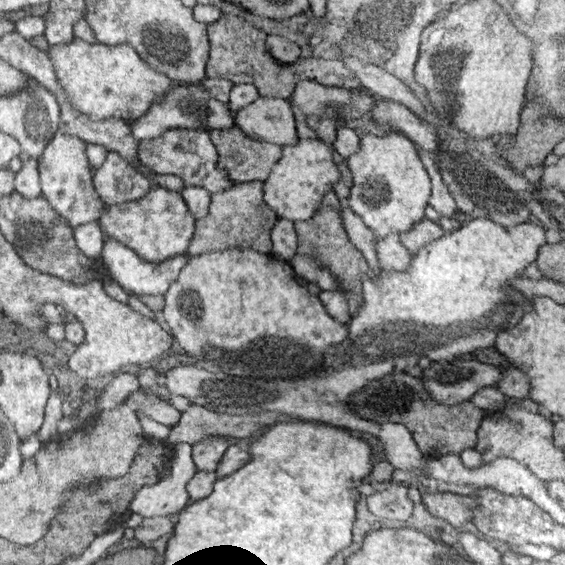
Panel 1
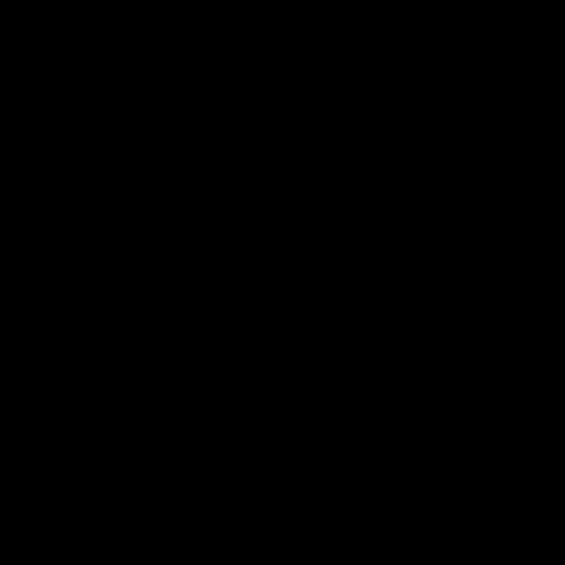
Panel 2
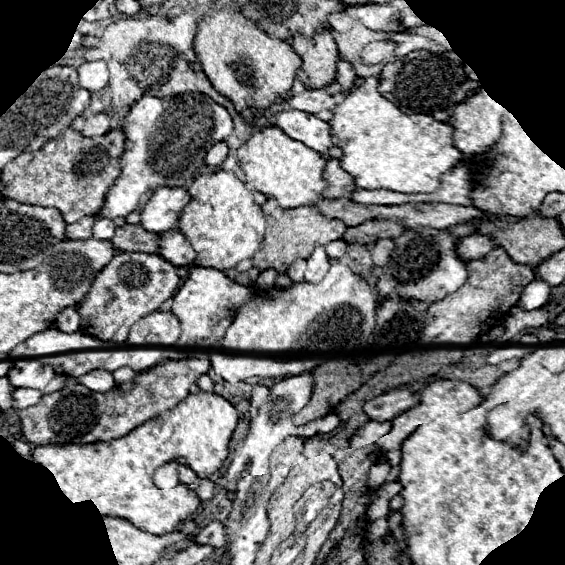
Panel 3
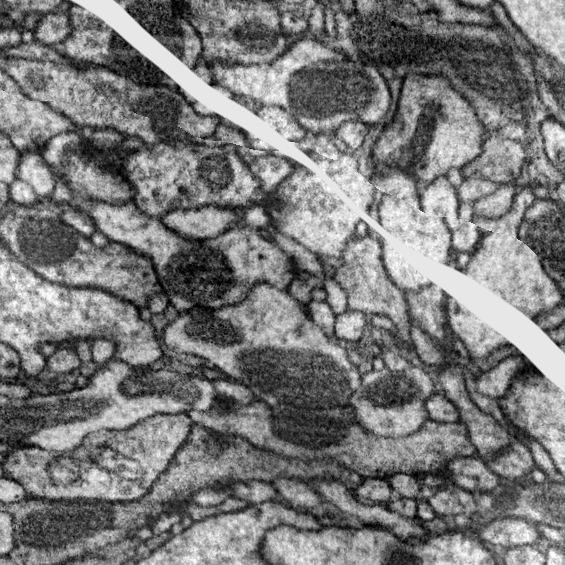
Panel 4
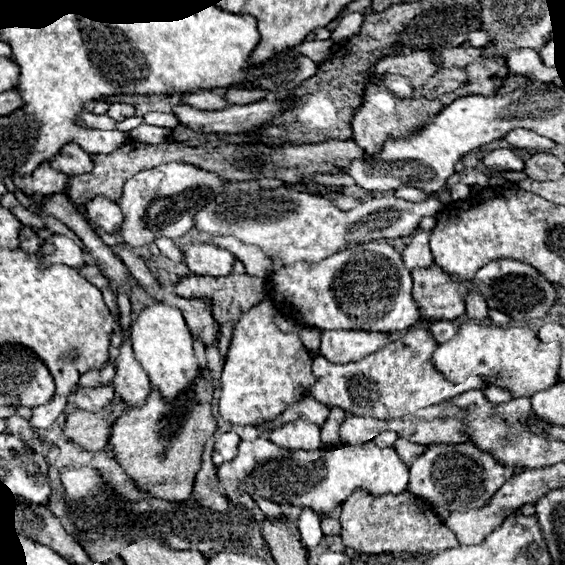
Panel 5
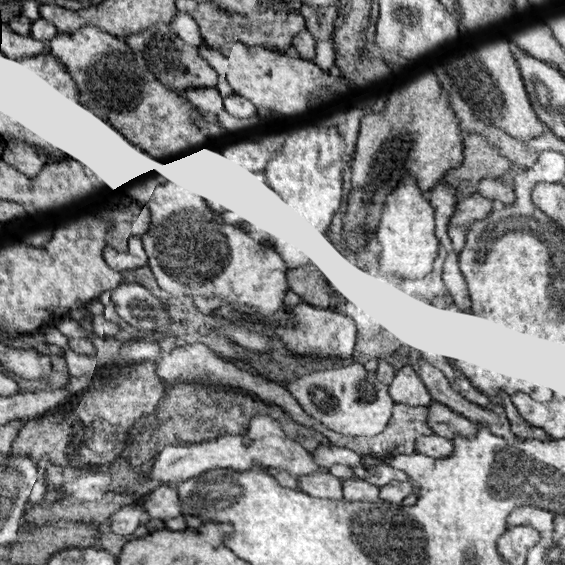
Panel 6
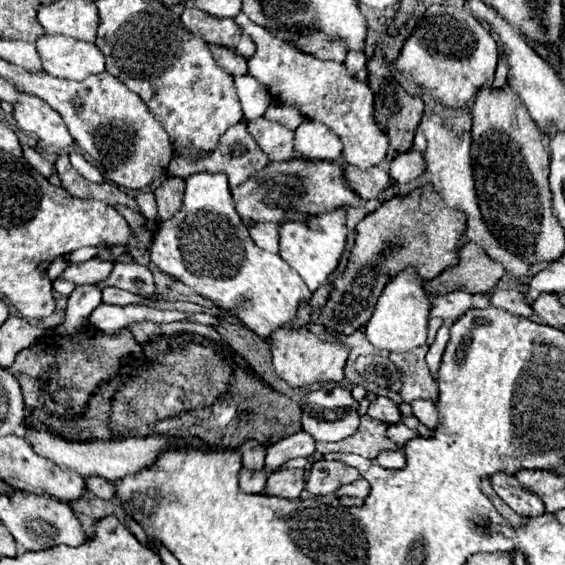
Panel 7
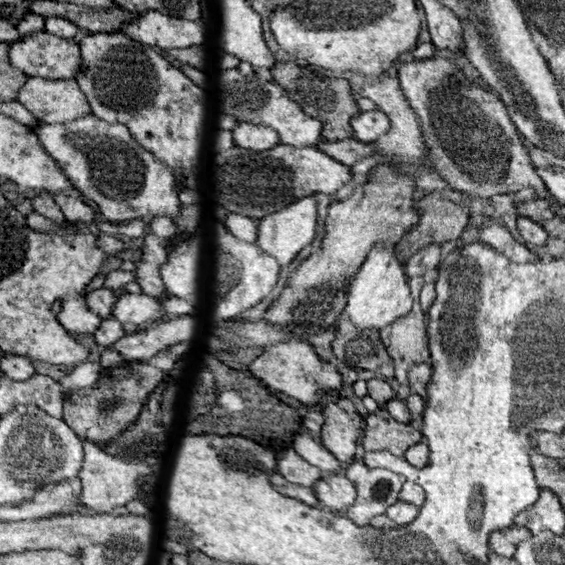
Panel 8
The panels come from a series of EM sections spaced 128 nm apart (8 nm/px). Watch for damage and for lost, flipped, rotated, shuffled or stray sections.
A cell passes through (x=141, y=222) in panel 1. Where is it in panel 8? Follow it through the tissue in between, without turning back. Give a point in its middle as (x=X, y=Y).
(x=249, y=181)

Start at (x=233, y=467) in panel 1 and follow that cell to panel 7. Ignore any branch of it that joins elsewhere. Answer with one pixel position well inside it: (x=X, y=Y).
(x=289, y=483)

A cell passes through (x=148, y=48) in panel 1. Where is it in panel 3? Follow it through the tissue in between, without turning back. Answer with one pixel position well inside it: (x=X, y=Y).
(x=5, y=237)

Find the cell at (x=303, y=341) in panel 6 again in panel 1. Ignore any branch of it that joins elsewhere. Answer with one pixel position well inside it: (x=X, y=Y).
(x=337, y=303)

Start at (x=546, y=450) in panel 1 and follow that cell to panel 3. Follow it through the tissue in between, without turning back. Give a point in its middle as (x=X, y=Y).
(x=535, y=240)

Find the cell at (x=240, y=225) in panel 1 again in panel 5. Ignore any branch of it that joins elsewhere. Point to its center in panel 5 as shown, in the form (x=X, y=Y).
(x=310, y=408)

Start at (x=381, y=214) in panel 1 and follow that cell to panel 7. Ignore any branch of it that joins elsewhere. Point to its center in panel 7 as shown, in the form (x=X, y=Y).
(x=398, y=326)

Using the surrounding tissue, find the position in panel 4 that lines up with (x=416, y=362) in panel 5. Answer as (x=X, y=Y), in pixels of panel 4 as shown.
(x=162, y=190)

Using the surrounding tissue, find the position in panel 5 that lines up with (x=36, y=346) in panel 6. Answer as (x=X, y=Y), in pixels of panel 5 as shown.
(x=490, y=179)

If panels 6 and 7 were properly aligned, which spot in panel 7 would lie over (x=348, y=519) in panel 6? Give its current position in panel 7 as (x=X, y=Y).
(x=291, y=517)

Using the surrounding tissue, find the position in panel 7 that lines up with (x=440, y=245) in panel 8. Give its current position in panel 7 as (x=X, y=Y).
(x=456, y=300)

